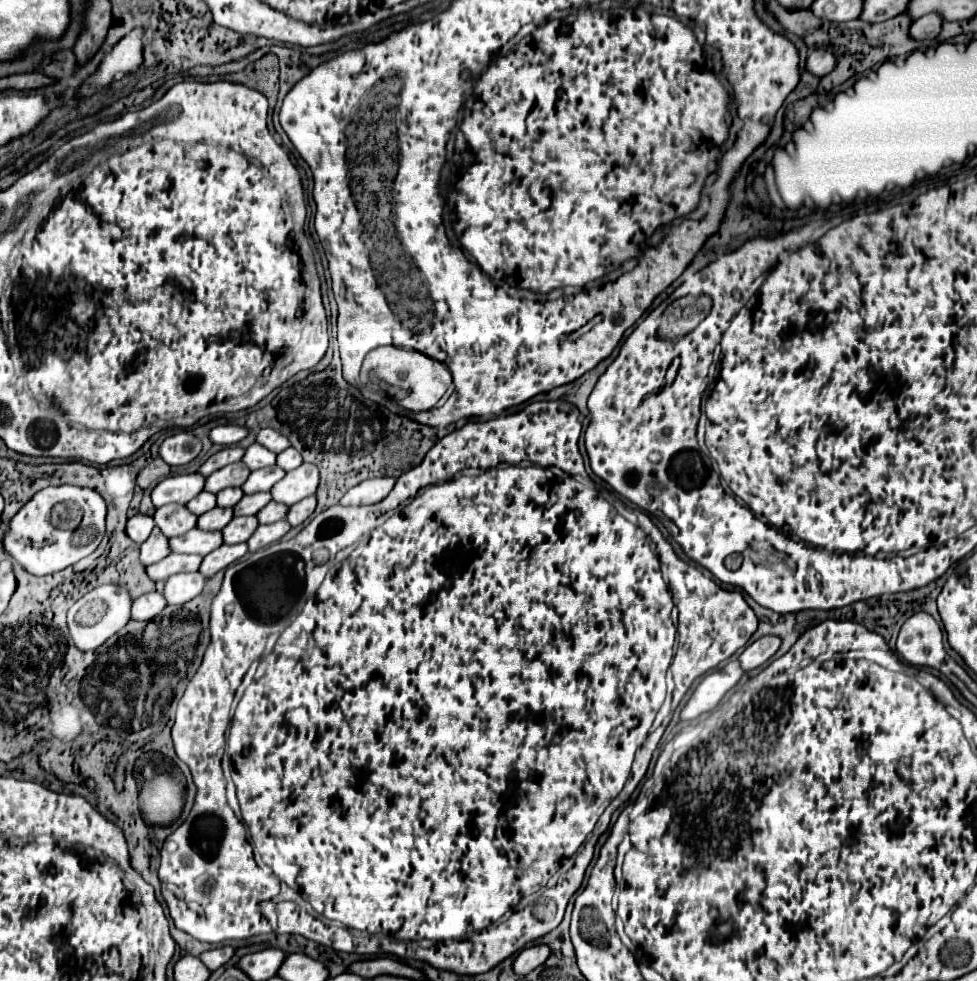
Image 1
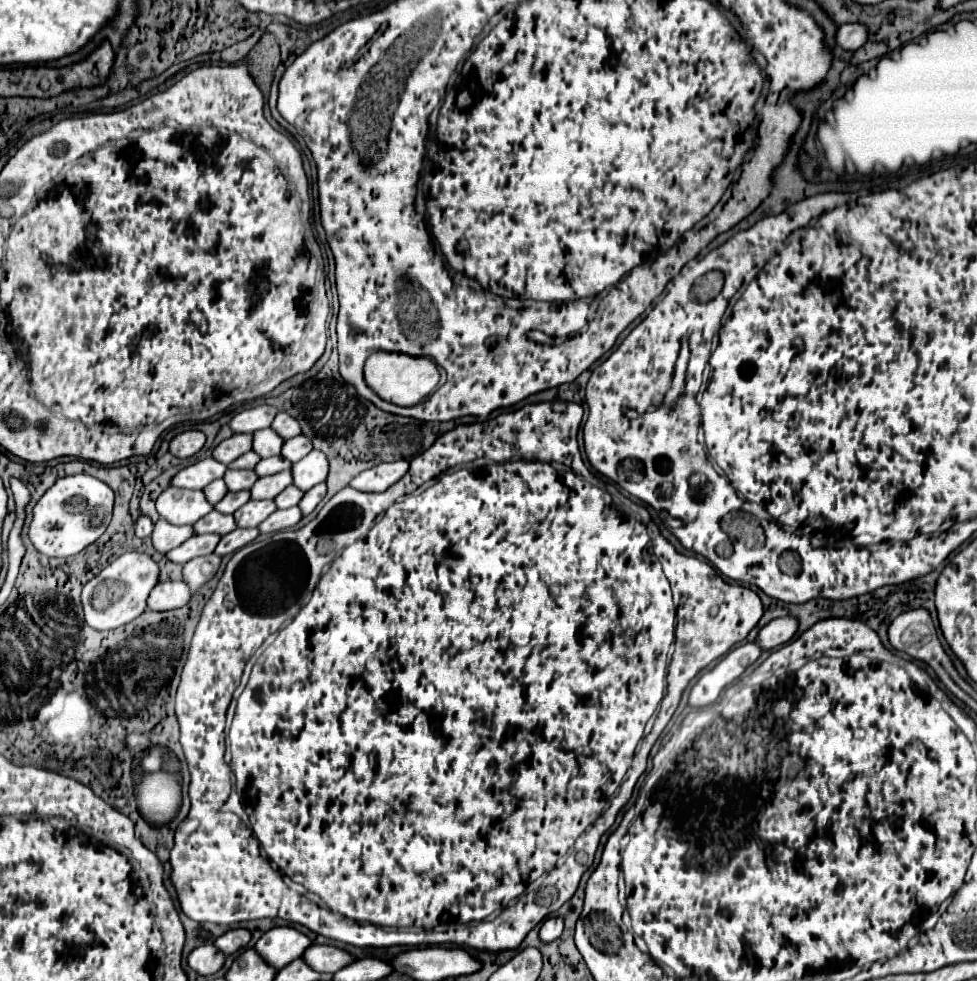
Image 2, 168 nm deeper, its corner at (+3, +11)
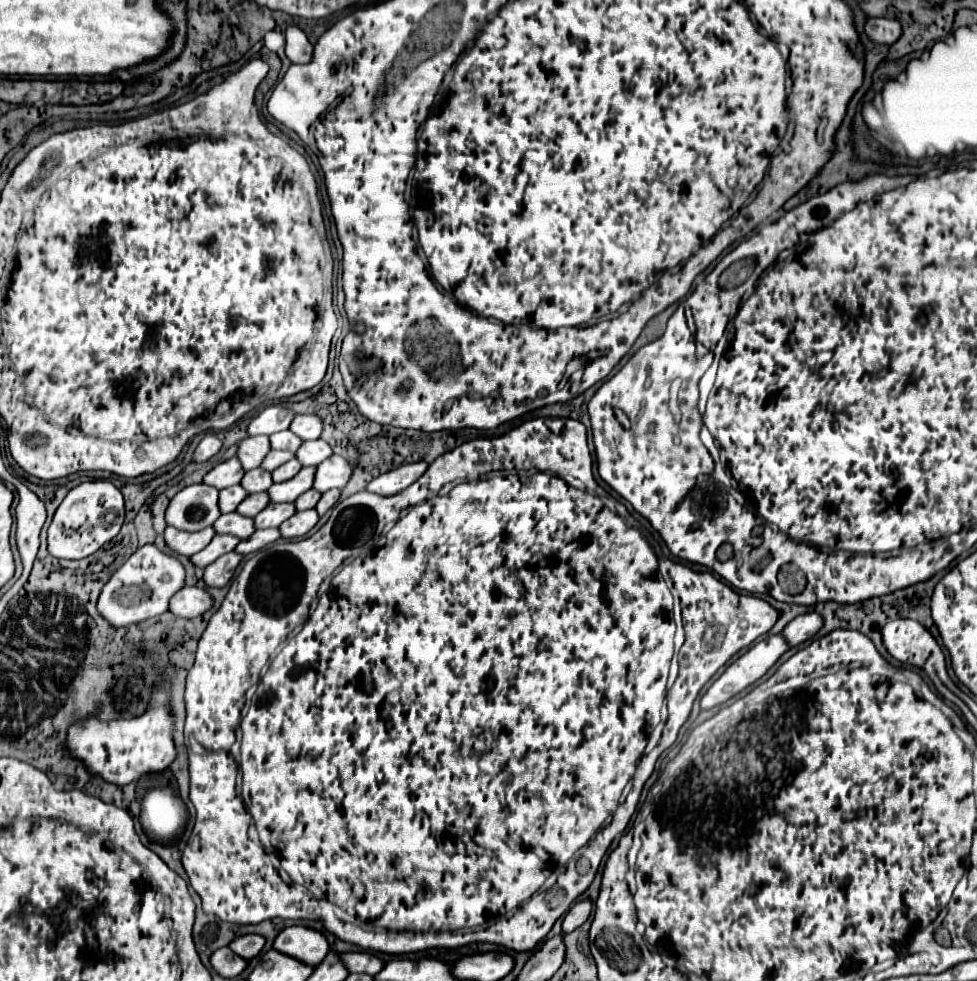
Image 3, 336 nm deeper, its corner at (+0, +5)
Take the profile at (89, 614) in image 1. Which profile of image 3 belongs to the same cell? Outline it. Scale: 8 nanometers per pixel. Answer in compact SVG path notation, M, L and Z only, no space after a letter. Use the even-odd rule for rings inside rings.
M144 545L104 585L98 599L98 611L114 627L126 627L162 615L168 611L170 599L184 587L184 577L184 565L176 557L162 553L156 545Z

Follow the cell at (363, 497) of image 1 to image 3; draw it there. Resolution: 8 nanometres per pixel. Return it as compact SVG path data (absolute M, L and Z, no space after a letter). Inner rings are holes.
M422 461L422 463L408 463L408 465L402 465L398 469L392 469L388 473L378 475L378 479L370 481L366 489L372 491L372 493L378 493L378 495L400 493L406 487L410 487L414 481L418 481L426 473L426 469L428 469L426 461Z

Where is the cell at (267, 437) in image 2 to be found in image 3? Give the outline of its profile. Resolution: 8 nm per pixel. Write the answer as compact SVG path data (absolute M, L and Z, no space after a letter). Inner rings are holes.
M280 431L270 435L270 443L272 449L288 449L288 451L298 451L298 447L304 443L298 435L294 435L292 431Z

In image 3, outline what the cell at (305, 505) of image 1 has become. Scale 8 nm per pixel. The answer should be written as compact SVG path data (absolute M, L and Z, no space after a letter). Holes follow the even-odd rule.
M330 489L330 491L326 491L326 493L322 495L322 499L318 501L318 507L316 507L318 515L324 515L330 507L334 507L334 505L338 503L338 499L340 499L340 489Z

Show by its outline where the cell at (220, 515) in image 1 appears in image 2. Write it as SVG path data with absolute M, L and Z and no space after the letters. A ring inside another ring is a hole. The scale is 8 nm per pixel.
M237 491L237 493L227 493L213 509L225 515L235 513L241 505L245 505L245 501L249 501L249 491Z

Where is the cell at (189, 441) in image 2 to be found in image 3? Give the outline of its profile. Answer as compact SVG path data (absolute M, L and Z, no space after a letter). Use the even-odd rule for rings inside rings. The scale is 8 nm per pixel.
M208 433L208 435L200 441L200 445L196 447L196 451L194 451L194 461L198 461L198 463L208 461L208 459L214 457L220 449L222 449L222 441L220 441L214 433Z

